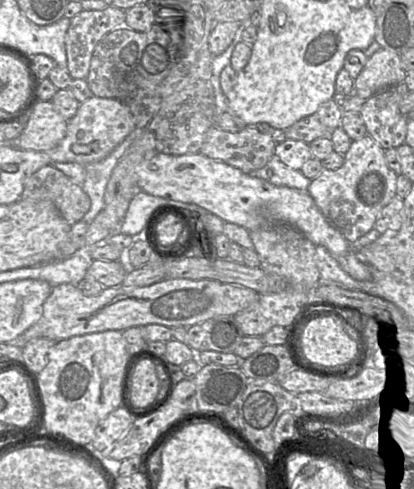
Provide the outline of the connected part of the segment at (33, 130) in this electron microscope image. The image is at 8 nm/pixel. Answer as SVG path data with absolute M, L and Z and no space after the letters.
M39 100L23 123L24 130L17 138L17 146L25 150L50 150L67 133L68 120L59 113L51 100Z

